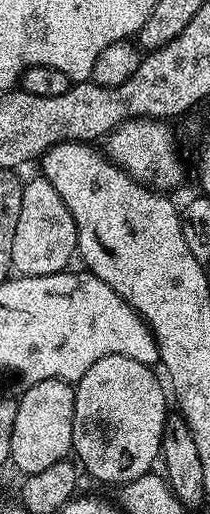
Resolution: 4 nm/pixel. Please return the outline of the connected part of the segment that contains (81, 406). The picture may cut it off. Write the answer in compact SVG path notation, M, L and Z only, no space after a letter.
M109 355L105 359L97 359L97 363L93 363L93 367L89 367L89 371L85 371L83 378L75 385L71 448L78 464L84 470L87 468L97 480L120 487L156 468L163 447L163 428L169 412L169 397L164 382L155 378L155 372L152 366L137 363L137 359L129 359L125 355Z

